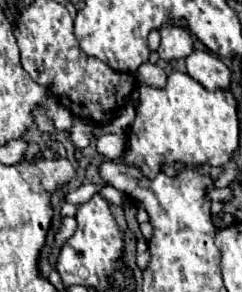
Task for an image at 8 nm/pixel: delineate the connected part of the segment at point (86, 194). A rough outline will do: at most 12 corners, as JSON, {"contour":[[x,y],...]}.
{"contour":[[82,184],[67,192],[65,200],[74,205],[86,203],[101,190],[99,185]]}

